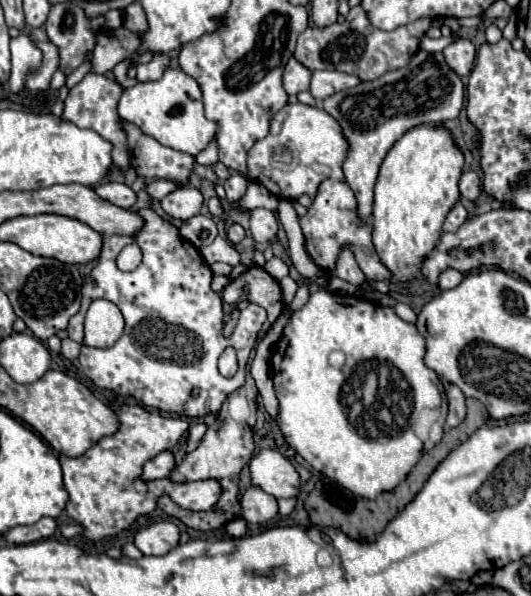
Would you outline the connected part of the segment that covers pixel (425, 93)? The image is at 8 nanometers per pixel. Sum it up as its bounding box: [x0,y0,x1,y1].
[323,50,465,222]

